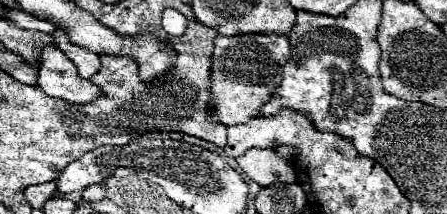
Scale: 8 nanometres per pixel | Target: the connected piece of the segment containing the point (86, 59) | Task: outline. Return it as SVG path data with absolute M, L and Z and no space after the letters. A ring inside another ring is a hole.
M55 31L52 35L55 43L57 43L57 47L77 65L77 71L79 71L79 75L81 75L83 79L89 79L91 75L95 75L95 73L101 69L101 59L99 59L99 55L95 55L95 53L79 47L79 45L69 43L67 37L65 37L65 33L61 33L61 31Z

